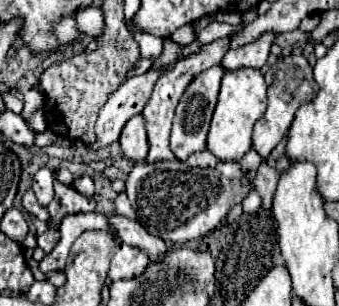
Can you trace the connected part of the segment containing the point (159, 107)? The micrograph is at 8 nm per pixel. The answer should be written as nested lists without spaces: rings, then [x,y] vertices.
[[[227,35],[227,37],[221,37],[221,39],[215,39],[207,45],[201,45],[201,49],[197,53],[191,53],[183,59],[179,59],[167,73],[163,73],[155,87],[153,87],[153,93],[145,105],[145,109],[141,111],[141,115],[145,117],[145,129],[147,129],[147,141],[149,141],[149,153],[147,153],[147,163],[157,163],[157,161],[177,161],[177,157],[173,157],[171,149],[169,149],[169,131],[171,131],[171,119],[173,119],[173,111],[177,107],[177,101],[181,99],[185,87],[191,83],[191,79],[197,75],[197,73],[203,73],[205,69],[213,67],[213,65],[219,65],[221,63],[221,57],[229,51],[229,41],[233,39],[233,35]]]

